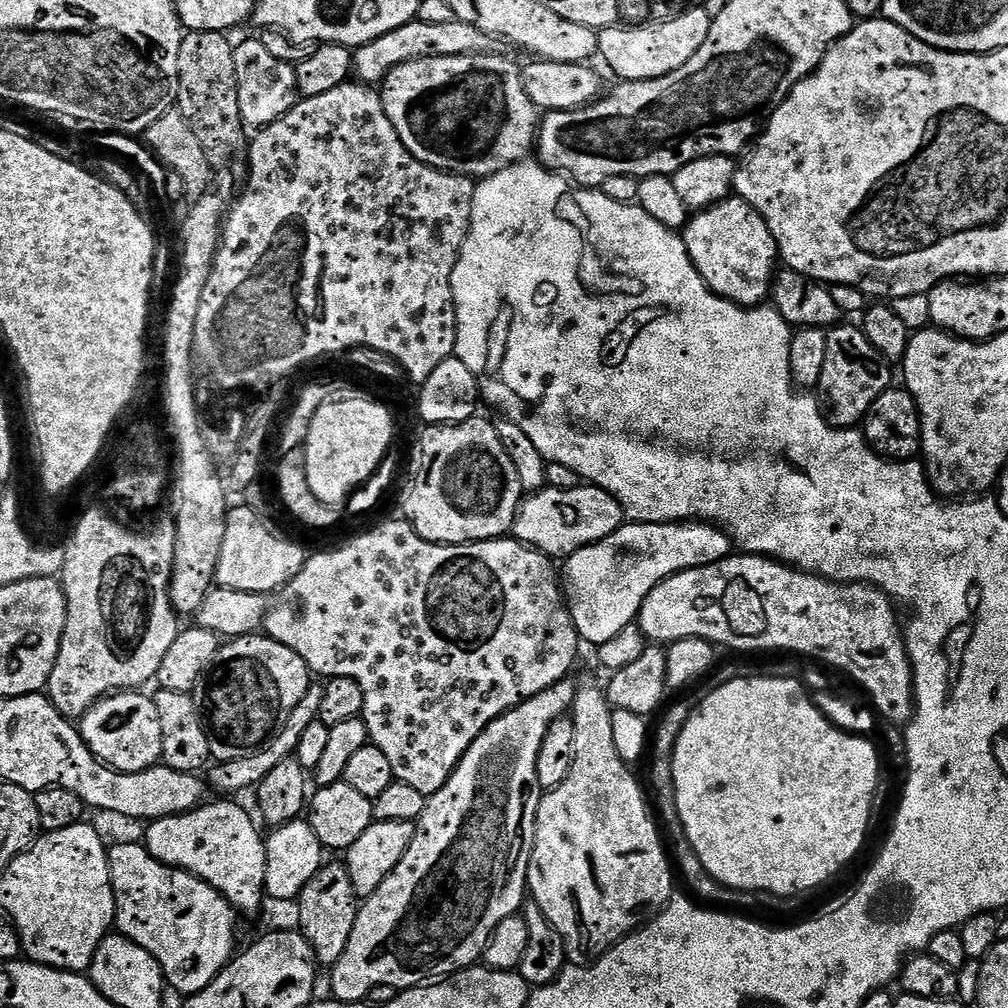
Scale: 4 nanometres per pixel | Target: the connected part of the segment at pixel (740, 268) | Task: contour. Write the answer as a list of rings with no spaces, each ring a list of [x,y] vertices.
[[[733,194],[714,206],[699,209],[684,225],[682,235],[698,274],[713,292],[745,308],[763,305],[769,299],[778,249],[770,226],[766,226],[762,214],[750,202]]]

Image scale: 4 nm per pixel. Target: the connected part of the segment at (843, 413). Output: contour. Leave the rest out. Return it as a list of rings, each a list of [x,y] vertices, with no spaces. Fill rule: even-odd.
[[[847,322],[833,327],[826,338],[826,366],[818,385],[826,419],[834,428],[859,425],[870,406],[893,383],[889,361],[866,338],[863,327]]]

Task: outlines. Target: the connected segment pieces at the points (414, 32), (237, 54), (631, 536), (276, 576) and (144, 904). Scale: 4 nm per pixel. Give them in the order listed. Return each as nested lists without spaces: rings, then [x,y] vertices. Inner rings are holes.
[[[417,18],[406,26],[398,26],[398,30],[390,30],[390,34],[382,34],[382,38],[374,38],[374,42],[355,49],[352,67],[359,83],[376,86],[390,70],[411,60],[439,56],[483,56],[491,53],[495,44],[498,44],[497,37],[478,30],[478,26],[470,26],[470,22],[455,19],[450,22],[431,23]]]
[[[259,38],[244,40],[234,47],[234,71],[238,73],[238,110],[249,129],[259,130],[278,122],[301,99],[296,65],[266,51]]]
[[[625,522],[614,534],[602,538],[596,544],[579,548],[574,555],[567,557],[562,564],[562,587],[576,633],[581,641],[588,640],[593,646],[609,642],[626,627],[634,624],[639,617],[640,607],[646,602],[650,590],[666,578],[679,572],[710,566],[722,562],[733,555],[732,537],[722,528],[703,522],[681,522],[679,524],[634,524]]]
[[[245,506],[229,507],[227,513],[226,538],[222,540],[222,554],[216,567],[215,583],[219,587],[272,594],[290,583],[298,570],[302,570],[306,559],[303,546],[267,528],[263,515]]]
[[[113,843],[108,860],[116,892],[115,927],[119,935],[142,946],[160,963],[171,991],[173,988],[187,998],[206,990],[237,951],[238,913],[231,902],[205,880],[154,858],[143,843]]]

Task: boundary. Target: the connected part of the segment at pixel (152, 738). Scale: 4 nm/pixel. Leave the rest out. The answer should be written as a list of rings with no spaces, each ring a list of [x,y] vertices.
[[[140,690],[117,692],[99,700],[91,710],[79,721],[80,736],[86,746],[109,768],[118,772],[141,772],[147,768],[155,768],[162,760],[162,721],[158,718],[156,701],[151,695],[143,696]]]

